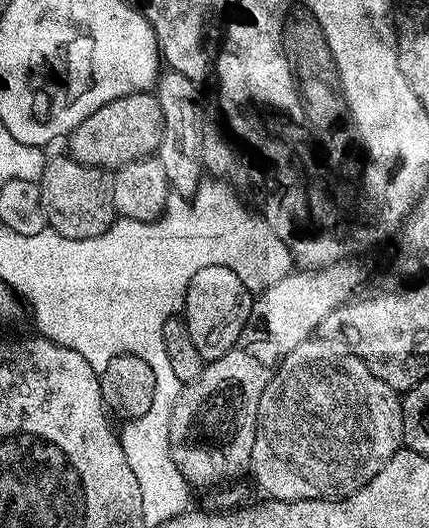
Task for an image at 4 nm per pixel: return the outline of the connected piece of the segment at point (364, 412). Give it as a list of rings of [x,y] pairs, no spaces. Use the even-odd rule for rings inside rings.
[[[308,341],[297,345],[289,357],[275,371],[275,375],[265,385],[265,393],[261,393],[261,401],[257,405],[257,433],[253,441],[253,457],[251,458],[250,474],[255,474],[259,487],[264,496],[281,501],[309,501],[310,499],[344,499],[357,493],[377,473],[381,473],[381,465],[393,457],[403,447],[403,400],[400,392],[392,389],[385,381],[373,377],[365,365],[356,355],[346,354],[338,349],[332,349],[322,341]]]

